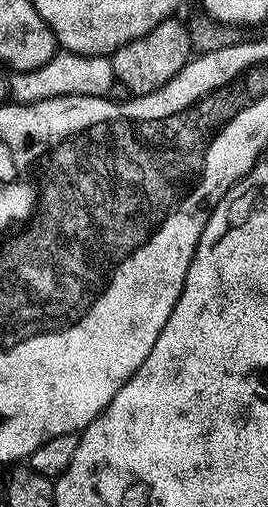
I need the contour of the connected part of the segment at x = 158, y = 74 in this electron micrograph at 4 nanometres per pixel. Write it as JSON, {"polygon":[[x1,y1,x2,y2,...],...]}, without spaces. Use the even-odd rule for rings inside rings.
{"polygon":[[170,19,151,27,147,35,119,47,111,55,113,76,123,83,134,95,142,97,161,89,194,56,193,40,189,38,189,25,186,22]]}

